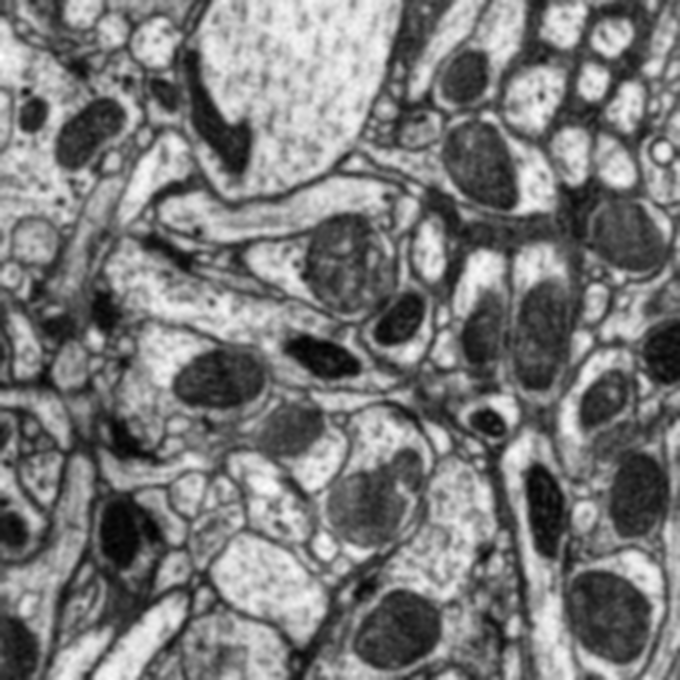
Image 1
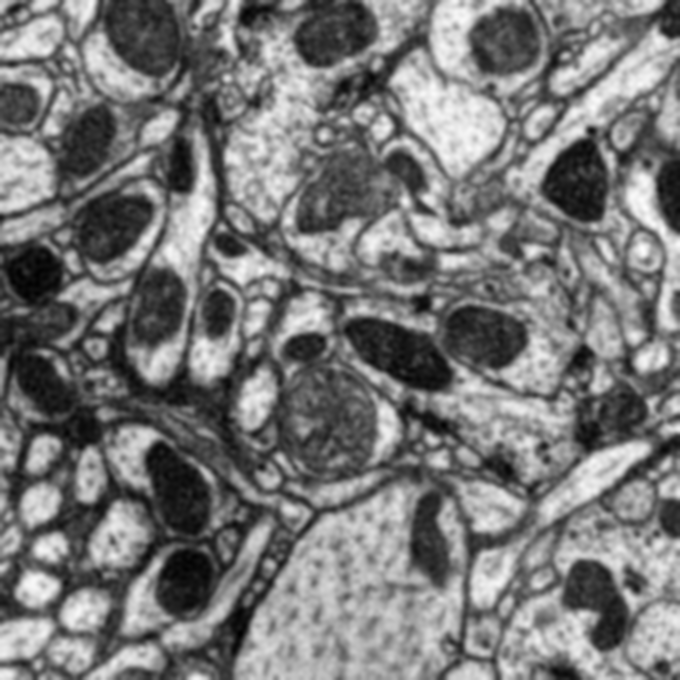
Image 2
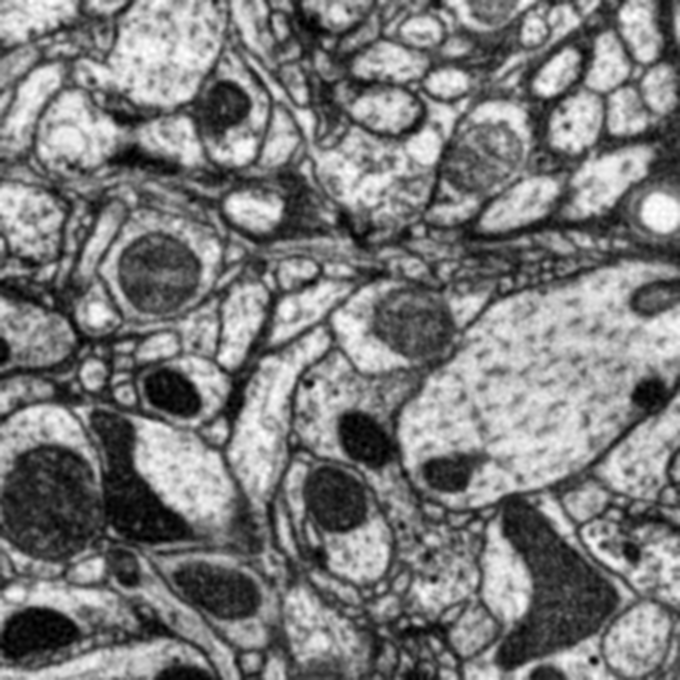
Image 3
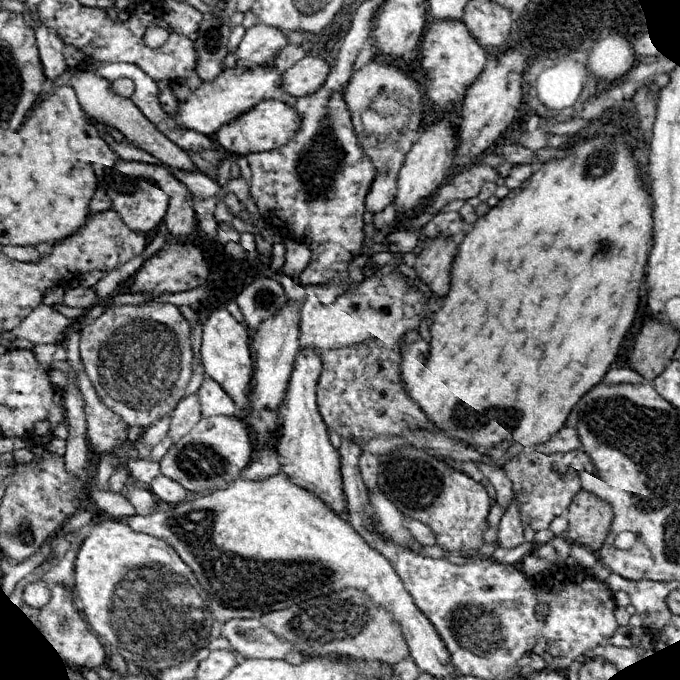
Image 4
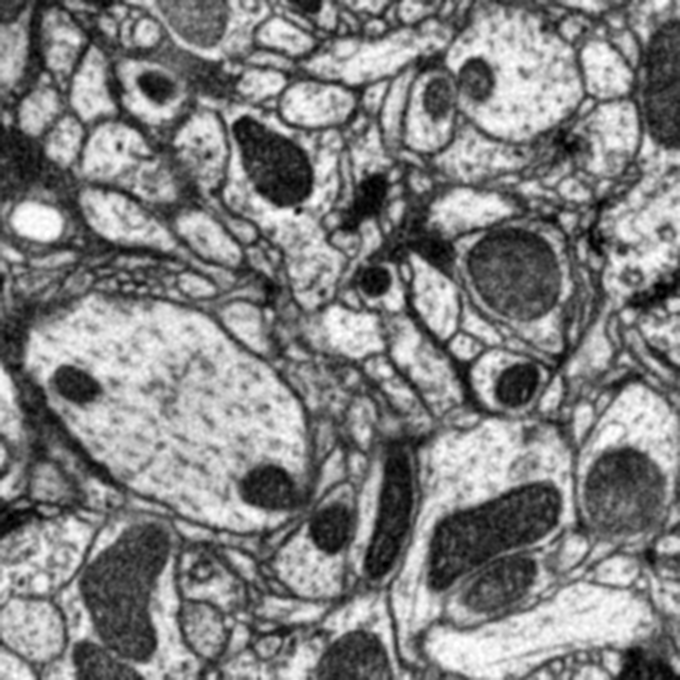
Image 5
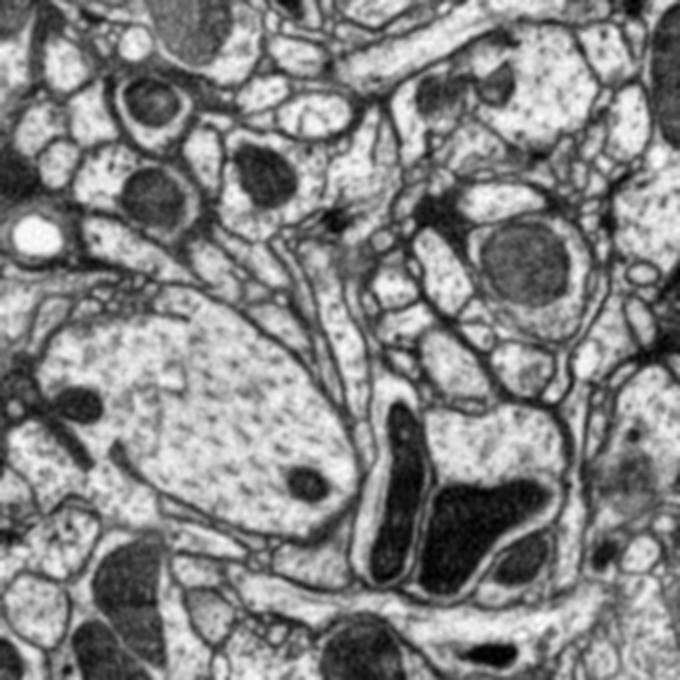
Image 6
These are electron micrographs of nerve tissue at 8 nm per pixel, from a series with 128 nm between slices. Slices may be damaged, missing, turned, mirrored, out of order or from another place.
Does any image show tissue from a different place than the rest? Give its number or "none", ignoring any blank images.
none

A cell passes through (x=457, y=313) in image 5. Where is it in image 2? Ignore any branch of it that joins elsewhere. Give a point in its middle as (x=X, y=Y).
(x=388, y=243)

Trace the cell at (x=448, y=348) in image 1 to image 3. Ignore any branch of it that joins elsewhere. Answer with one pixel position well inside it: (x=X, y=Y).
(x=293, y=273)

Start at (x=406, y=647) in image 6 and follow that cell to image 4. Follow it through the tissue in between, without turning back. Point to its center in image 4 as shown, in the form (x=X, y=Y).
(x=482, y=612)

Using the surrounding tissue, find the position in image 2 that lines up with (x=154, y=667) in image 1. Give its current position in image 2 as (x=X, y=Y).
(x=572, y=44)

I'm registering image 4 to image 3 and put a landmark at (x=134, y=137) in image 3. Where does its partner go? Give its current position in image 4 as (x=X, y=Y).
(x=49, y=260)

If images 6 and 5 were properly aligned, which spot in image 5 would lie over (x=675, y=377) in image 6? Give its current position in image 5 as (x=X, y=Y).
(x=663, y=389)

